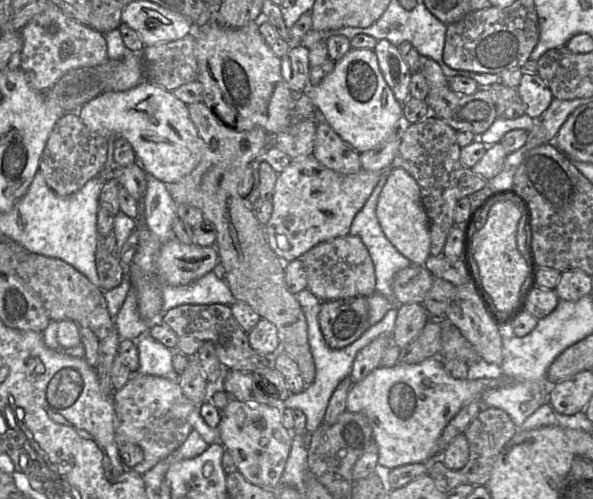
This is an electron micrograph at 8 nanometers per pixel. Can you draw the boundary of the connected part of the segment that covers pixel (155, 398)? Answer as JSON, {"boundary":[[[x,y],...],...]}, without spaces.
{"boundary":[[[134,374],[127,384],[113,393],[115,443],[125,471],[143,475],[176,451],[193,428],[189,416],[198,408],[187,399],[177,382],[150,375]]]}

